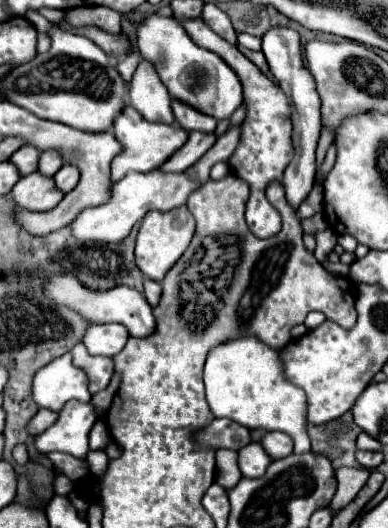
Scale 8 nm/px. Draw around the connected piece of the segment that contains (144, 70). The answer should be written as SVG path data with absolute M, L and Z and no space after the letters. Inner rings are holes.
M140 60L132 82L130 82L130 98L128 104L136 108L136 112L150 122L162 122L162 124L174 124L172 114L172 98L166 90L166 86L158 80L158 74L154 66L146 60Z

